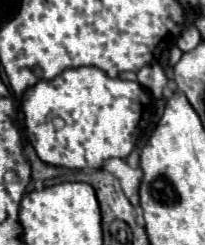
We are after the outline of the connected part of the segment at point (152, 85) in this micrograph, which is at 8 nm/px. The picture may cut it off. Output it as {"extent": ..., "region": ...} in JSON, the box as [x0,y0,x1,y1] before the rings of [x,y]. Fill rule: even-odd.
{"extent":[138,63,168,99],"region":[[[150,63],[138,71],[138,83],[146,87],[154,95],[154,99],[160,99],[168,79],[166,79],[164,69],[158,63]]]}

